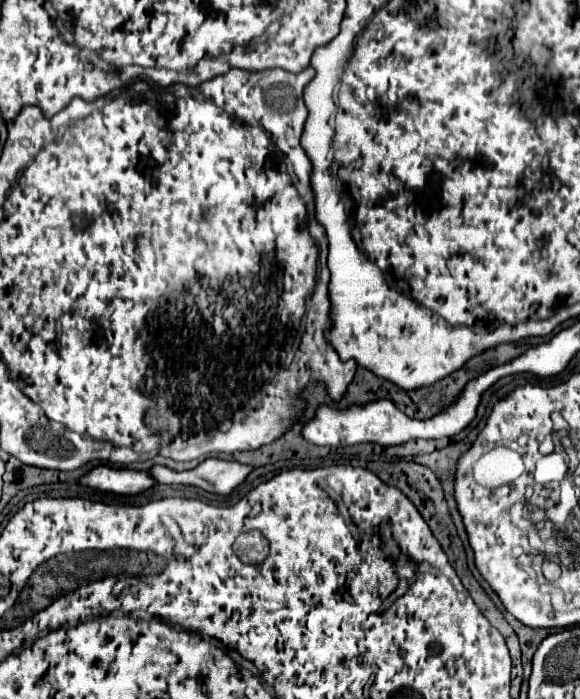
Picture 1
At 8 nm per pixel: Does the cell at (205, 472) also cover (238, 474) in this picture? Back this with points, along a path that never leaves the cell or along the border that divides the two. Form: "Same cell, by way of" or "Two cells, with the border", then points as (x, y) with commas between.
Same cell, by way of (231, 475)

